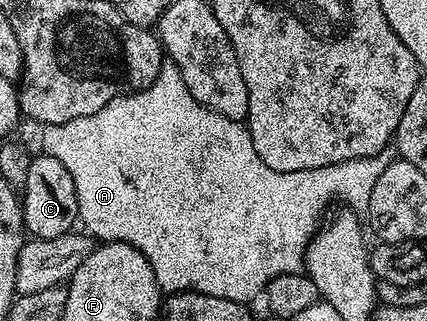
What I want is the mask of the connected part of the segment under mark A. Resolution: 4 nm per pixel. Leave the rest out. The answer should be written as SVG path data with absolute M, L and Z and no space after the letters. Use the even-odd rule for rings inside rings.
M171 62L160 65L158 78L154 78L152 84L139 90L129 91L127 94L115 96L110 103L102 106L102 110L98 110L98 114L90 114L86 118L74 118L65 124L49 124L43 129L43 132L43 151L47 155L58 158L58 162L62 162L62 166L66 166L66 170L70 170L70 178L74 178L74 190L78 194L79 223L85 224L83 227L97 241L119 242L137 248L150 262L161 293L197 292L198 294L210 294L214 298L226 298L243 305L247 305L248 300L254 299L259 292L261 295L274 278L303 269L304 252L308 249L308 241L316 235L321 227L322 221L325 219L324 211L331 206L335 196L340 200L345 200L348 203L345 205L349 209L367 209L374 184L381 177L382 172L398 159L395 147L389 146L378 154L338 162L334 166L325 168L302 170L301 172L270 170L270 166L266 166L266 162L262 162L262 158L258 158L258 150L254 150L254 142L250 138L247 127L241 121L222 118L222 114L214 114L214 110L210 110L196 101L194 94L190 94L190 90L186 90L186 82L182 82L182 74L178 70L178 66Z

